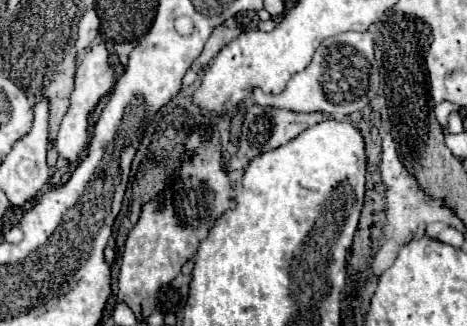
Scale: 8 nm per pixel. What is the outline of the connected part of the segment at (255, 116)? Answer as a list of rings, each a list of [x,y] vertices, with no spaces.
[[[249,106],[247,114],[245,114],[245,122],[243,122],[243,132],[241,132],[241,138],[239,138],[239,150],[237,154],[231,158],[229,162],[229,168],[231,170],[239,170],[239,168],[245,168],[253,158],[257,158],[259,154],[267,152],[267,150],[273,150],[273,148],[279,148],[287,142],[291,142],[293,138],[297,138],[303,130],[315,126],[317,122],[325,120],[327,114],[321,114],[321,112],[289,112],[289,110],[279,110],[279,108],[263,108],[263,106]]]

